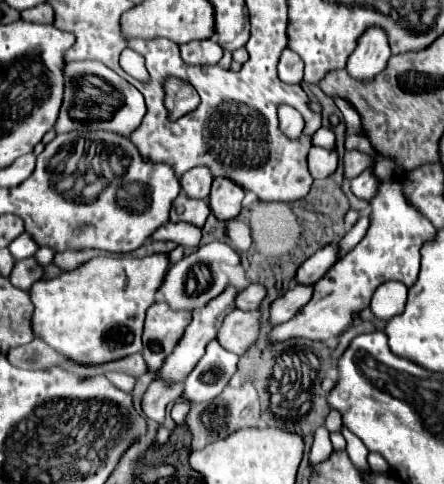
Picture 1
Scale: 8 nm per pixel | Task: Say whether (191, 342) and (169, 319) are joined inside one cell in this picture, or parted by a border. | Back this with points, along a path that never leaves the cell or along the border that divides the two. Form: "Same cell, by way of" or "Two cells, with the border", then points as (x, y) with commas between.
Two cells, with the border (161, 368), (162, 363), (165, 363), (165, 360), (173, 353), (174, 347), (177, 347), (177, 344), (181, 341), (182, 335), (192, 319), (192, 311)

